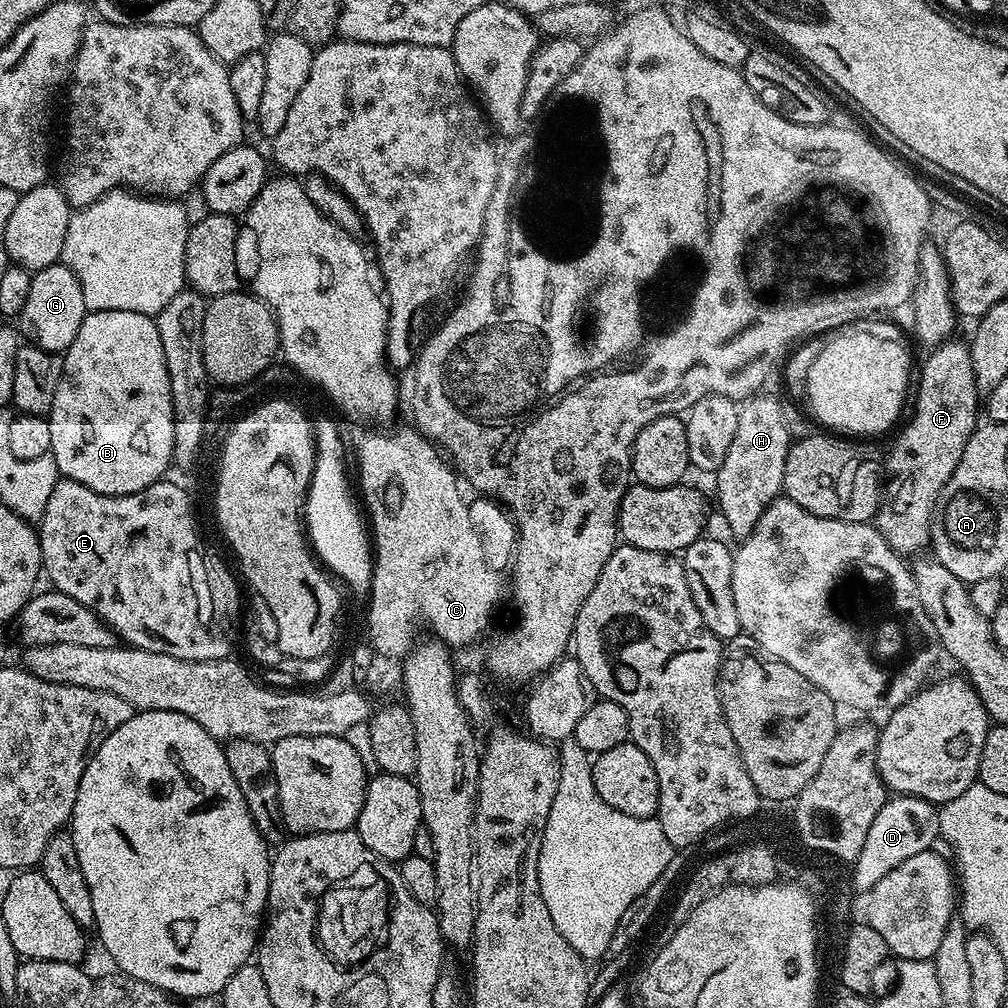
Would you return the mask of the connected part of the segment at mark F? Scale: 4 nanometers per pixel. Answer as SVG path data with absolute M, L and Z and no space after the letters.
M953 338L929 351L932 353L920 372L920 389L916 392L916 413L913 414L912 421L901 430L900 437L888 456L888 464L886 460L886 468L896 472L896 481L889 488L887 485L886 495L881 499L880 509L874 517L874 526L880 531L884 541L901 554L920 554L923 553L920 552L923 548L925 551L929 547L934 517L938 512L940 491L944 489L946 482L950 482L962 458L962 450L966 450L970 434L978 427L976 411L981 411L982 393L976 388L974 362L970 360L968 344L959 344L958 340Z

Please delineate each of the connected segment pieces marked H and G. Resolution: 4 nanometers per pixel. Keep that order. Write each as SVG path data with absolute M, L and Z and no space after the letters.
M753 395L743 401L739 409L734 442L730 442L726 462L722 462L722 466L714 473L714 480L720 512L736 538L743 538L752 533L764 511L781 495L790 439L788 424L784 421L784 408L774 397Z
M62 262L51 264L32 273L30 295L26 298L26 306L22 306L20 311L18 328L27 343L47 352L63 354L68 351L70 342L74 342L78 326L82 326L88 313L88 307L82 298L82 286L74 270L70 270Z

